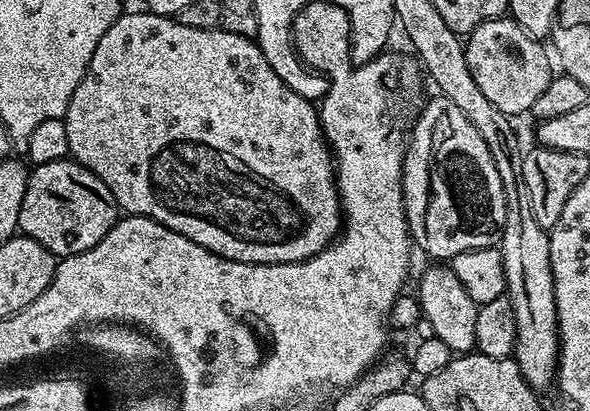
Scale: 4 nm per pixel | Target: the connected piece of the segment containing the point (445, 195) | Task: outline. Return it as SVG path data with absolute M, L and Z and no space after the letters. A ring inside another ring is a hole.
M440 94L425 104L425 109L415 117L419 125L419 134L431 132L431 150L427 164L427 202L425 216L411 216L409 234L414 245L417 244L430 256L433 262L449 262L455 254L463 254L463 250L479 250L492 248L501 239L501 231L505 225L505 199L503 198L503 182L499 182L499 170L495 170L495 161L491 158L491 150L487 150L487 142L467 117L451 102L451 98Z

